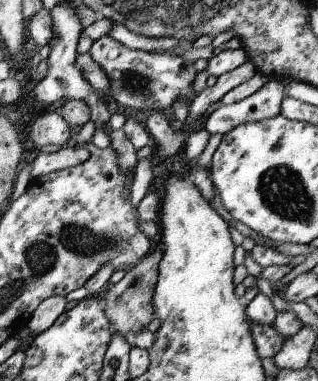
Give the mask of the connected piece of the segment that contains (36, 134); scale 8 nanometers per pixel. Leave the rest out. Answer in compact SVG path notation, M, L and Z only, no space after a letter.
M55 110L38 117L28 133L29 141L35 148L43 148L45 144L65 147L71 136L71 128Z

